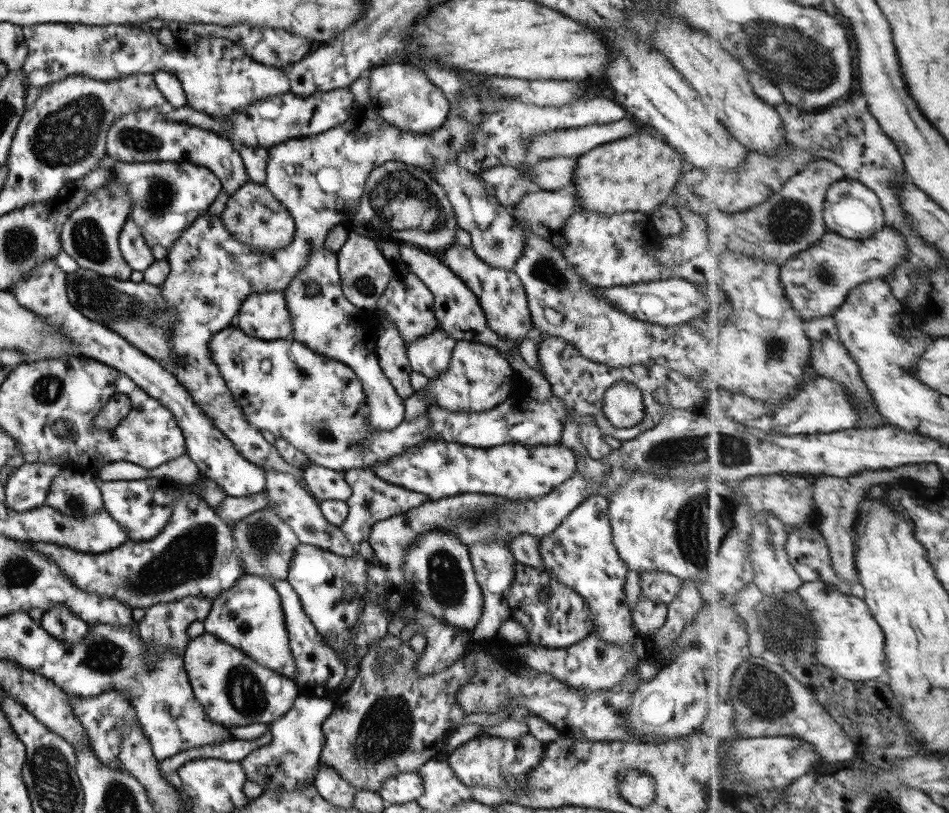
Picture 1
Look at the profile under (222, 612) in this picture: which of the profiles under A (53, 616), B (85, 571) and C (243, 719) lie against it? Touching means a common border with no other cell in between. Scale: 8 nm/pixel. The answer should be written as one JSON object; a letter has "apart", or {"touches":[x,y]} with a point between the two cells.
{"A":"apart","B":{"touches":[228,587]},"C":{"touches":[250,657]}}

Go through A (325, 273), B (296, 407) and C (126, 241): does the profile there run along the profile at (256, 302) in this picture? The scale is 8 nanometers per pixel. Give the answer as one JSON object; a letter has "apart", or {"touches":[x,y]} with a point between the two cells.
{"A":{"touches":[288,313]},"B":{"touches":[256,337]},"C":"apart"}

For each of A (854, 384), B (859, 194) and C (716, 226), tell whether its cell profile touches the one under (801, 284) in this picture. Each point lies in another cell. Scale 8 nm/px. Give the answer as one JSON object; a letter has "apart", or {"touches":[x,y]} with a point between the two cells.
{"A":{"touches":[819,317]},"B":{"touches":[854,238]},"C":{"touches":[804,249]}}

